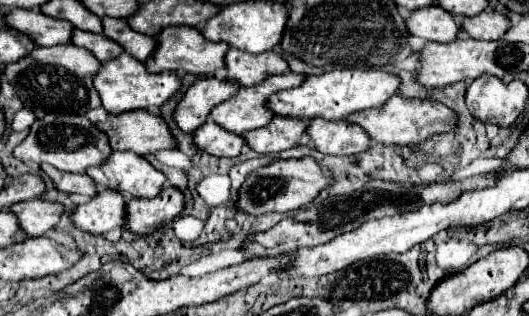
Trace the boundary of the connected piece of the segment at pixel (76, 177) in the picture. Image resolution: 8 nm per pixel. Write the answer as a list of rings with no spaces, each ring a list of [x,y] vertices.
[[[40,164],[40,170],[48,174],[54,188],[66,194],[80,194],[80,196],[96,196],[96,184],[86,174],[68,174],[58,172],[56,168],[50,168],[50,164]]]

